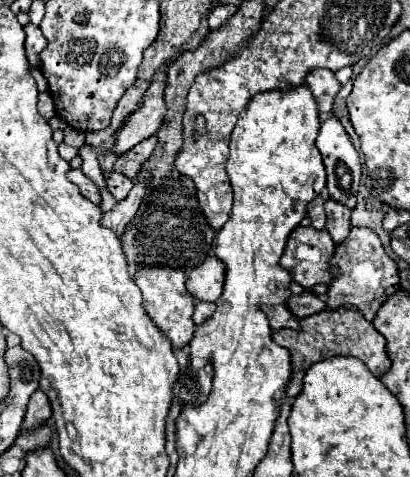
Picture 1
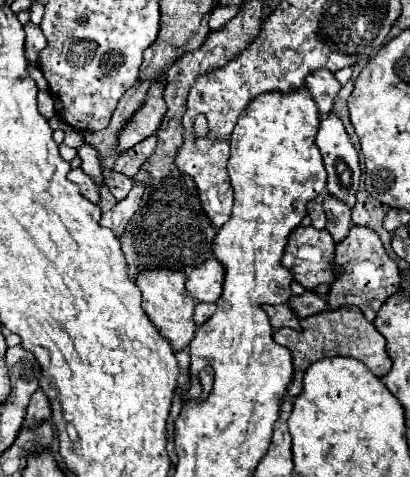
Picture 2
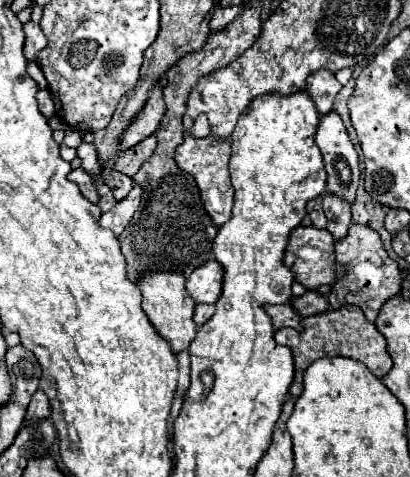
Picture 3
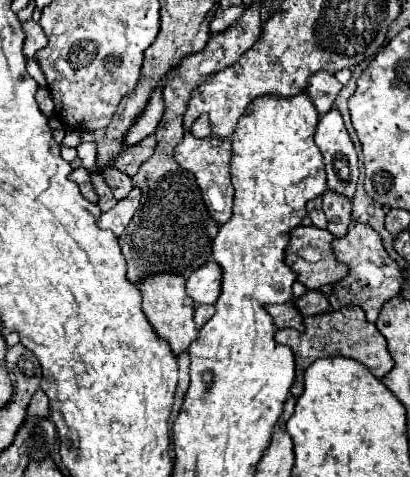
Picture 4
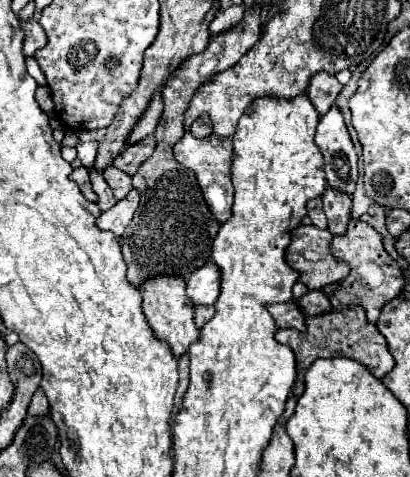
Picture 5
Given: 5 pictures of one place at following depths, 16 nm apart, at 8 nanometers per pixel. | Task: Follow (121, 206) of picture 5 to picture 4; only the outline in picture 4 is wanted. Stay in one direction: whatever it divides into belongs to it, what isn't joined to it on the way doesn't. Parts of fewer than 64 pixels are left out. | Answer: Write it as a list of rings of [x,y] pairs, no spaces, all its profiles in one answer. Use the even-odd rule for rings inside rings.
[[[134,186],[124,200],[120,200],[112,210],[108,210],[108,212],[104,212],[100,216],[98,226],[106,228],[106,230],[112,230],[116,236],[120,236],[124,232],[124,228],[128,226],[128,222],[132,220],[134,212],[136,212],[136,208],[140,204],[140,196],[142,196],[140,188]]]

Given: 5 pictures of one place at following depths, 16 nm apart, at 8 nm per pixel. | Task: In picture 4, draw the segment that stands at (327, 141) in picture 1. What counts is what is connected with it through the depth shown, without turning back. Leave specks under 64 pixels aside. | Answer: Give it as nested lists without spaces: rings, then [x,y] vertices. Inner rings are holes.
[[[330,110],[320,118],[316,130],[316,144],[324,156],[324,166],[328,174],[328,190],[354,200],[358,184],[358,154],[350,142],[348,130],[342,122],[338,110]]]

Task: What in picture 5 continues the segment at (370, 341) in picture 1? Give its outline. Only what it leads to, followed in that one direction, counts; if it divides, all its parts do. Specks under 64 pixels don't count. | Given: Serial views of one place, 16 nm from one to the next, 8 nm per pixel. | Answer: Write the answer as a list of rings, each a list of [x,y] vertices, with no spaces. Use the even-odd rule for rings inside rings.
[[[360,306],[352,308],[342,308],[318,316],[308,316],[306,318],[306,332],[296,332],[296,330],[278,330],[276,340],[280,344],[290,344],[294,356],[296,356],[296,384],[292,386],[292,394],[300,396],[304,392],[304,372],[308,366],[318,360],[318,358],[332,358],[332,356],[346,356],[352,360],[358,360],[364,364],[376,378],[384,378],[392,366],[394,358],[388,352],[386,338],[378,332],[374,324],[366,320],[366,312]]]

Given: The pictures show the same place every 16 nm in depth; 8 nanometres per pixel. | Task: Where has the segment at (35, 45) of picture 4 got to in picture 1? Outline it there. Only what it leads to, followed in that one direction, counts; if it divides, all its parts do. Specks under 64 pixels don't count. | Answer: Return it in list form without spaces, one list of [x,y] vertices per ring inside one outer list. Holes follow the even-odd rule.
[[[28,24],[26,28],[26,58],[32,64],[32,68],[40,68],[40,52],[46,48],[46,38],[42,36],[42,30],[34,24]]]

